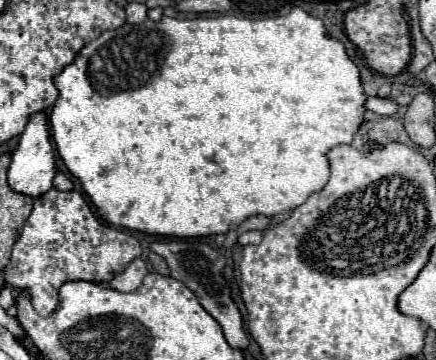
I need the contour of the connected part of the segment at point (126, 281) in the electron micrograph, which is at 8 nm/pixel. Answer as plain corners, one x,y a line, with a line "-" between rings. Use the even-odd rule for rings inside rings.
136,258
134,262
130,262
130,266
124,272
116,274
112,280
104,282
102,286
118,292
134,292
142,284
146,274
148,274
148,264
142,258

